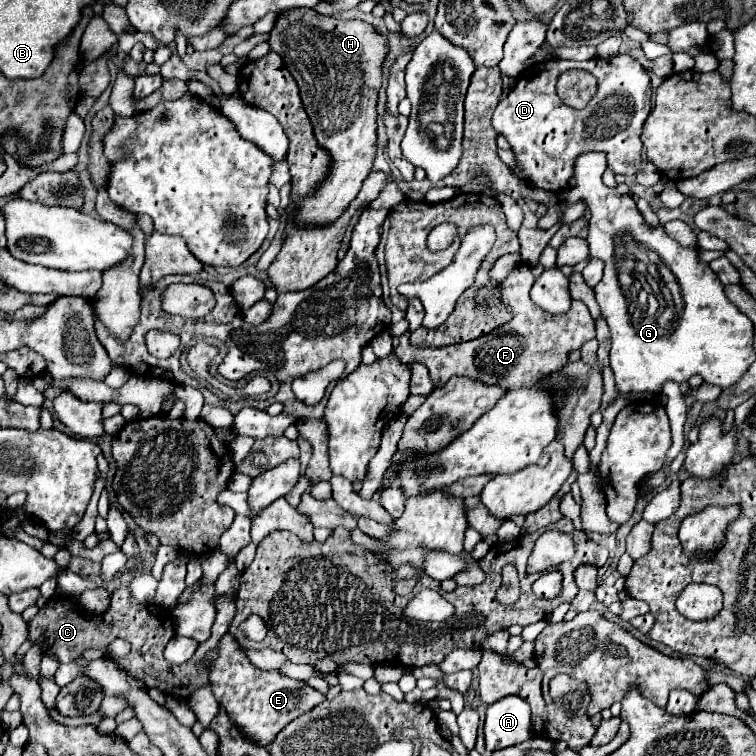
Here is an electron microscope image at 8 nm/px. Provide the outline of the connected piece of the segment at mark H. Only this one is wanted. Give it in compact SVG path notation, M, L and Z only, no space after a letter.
M296 8L278 16L268 44L294 76L316 140L332 156L332 172L320 184L320 190L302 202L296 220L330 224L356 198L376 160L376 102L382 86L382 66L388 56L388 38L364 20L342 20L322 16L312 8Z

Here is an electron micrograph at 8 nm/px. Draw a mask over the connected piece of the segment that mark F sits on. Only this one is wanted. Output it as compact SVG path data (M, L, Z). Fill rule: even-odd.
M520 264L500 282L500 292L504 292L506 308L510 310L512 320L504 322L494 332L464 344L444 346L434 350L430 348L420 350L410 346L408 342L410 332L406 332L400 336L400 344L394 348L396 356L400 356L400 360L404 362L416 360L424 364L436 386L446 384L448 378L456 374L456 376L466 376L470 380L478 380L482 384L496 384L504 390L512 390L534 384L540 372L546 374L560 370L566 364L566 354L570 350L578 350L584 342L596 338L594 318L582 300L572 300L570 310L560 316L540 311L529 296L534 280L530 267L527 264Z

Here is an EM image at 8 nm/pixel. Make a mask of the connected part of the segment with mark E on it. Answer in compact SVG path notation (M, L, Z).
M226 632L216 646L216 658L210 660L210 686L216 700L222 702L230 720L254 742L270 744L274 736L284 730L296 716L312 710L316 704L324 702L324 694L310 688L304 680L294 680L278 670L256 668L246 652L238 646L236 638Z

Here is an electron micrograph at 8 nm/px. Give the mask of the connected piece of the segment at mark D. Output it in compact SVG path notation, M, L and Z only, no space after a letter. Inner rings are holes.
M622 54L608 60L592 58L588 62L558 60L526 68L512 92L496 106L492 126L510 142L518 168L524 180L530 180L536 188L560 192L568 188L568 180L574 174L574 158L580 152L602 150L608 154L608 166L616 174L636 174L642 158L642 126L650 110L650 78L640 62ZM582 68L598 78L598 94L588 102L584 110L566 106L556 94L556 78L570 70Z

